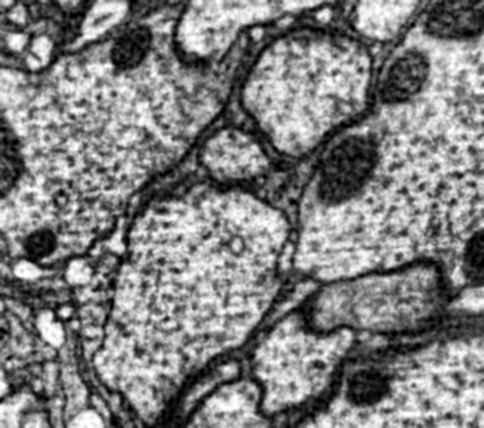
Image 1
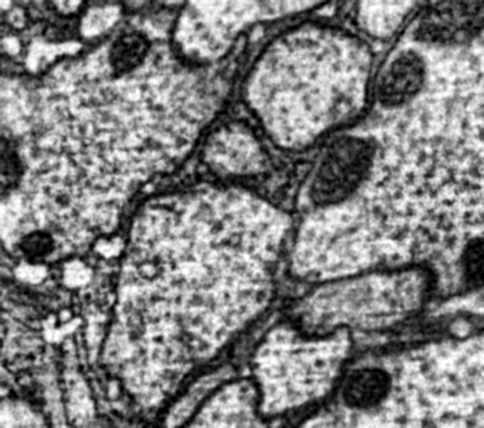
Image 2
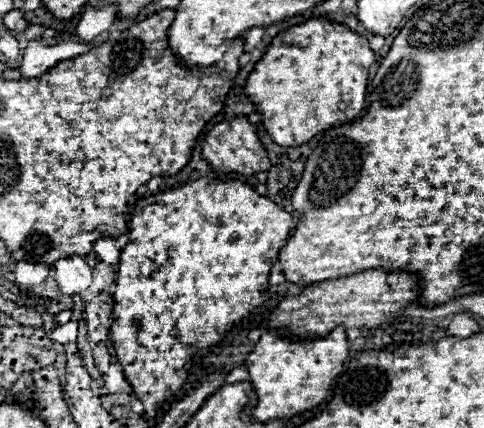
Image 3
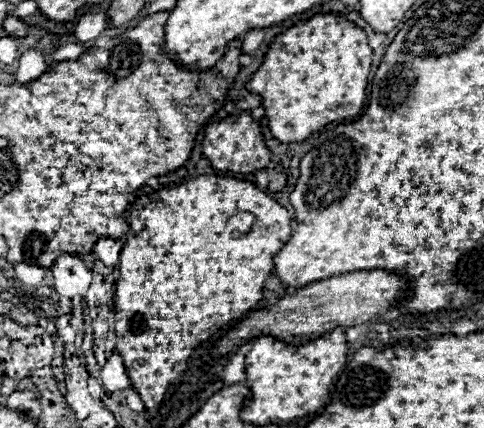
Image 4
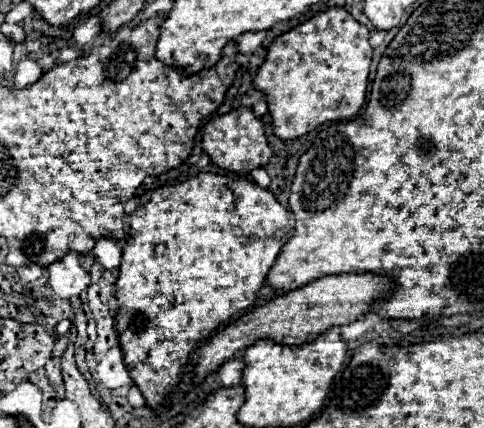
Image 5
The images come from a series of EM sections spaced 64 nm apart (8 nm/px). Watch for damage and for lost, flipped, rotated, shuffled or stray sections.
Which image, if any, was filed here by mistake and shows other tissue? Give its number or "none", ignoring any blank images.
none

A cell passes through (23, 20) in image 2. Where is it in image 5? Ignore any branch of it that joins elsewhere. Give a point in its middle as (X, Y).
(14, 32)

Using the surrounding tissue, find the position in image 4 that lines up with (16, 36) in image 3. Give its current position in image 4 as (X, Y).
(16, 36)

